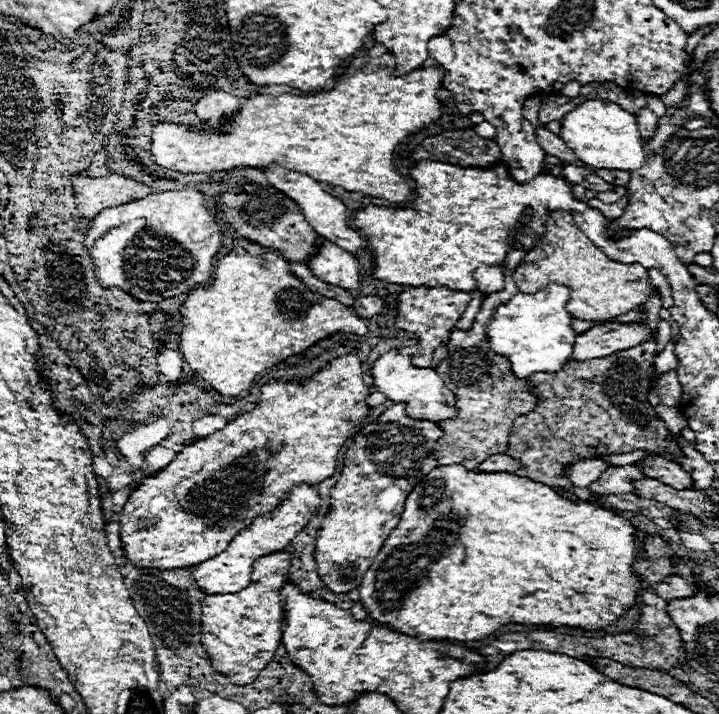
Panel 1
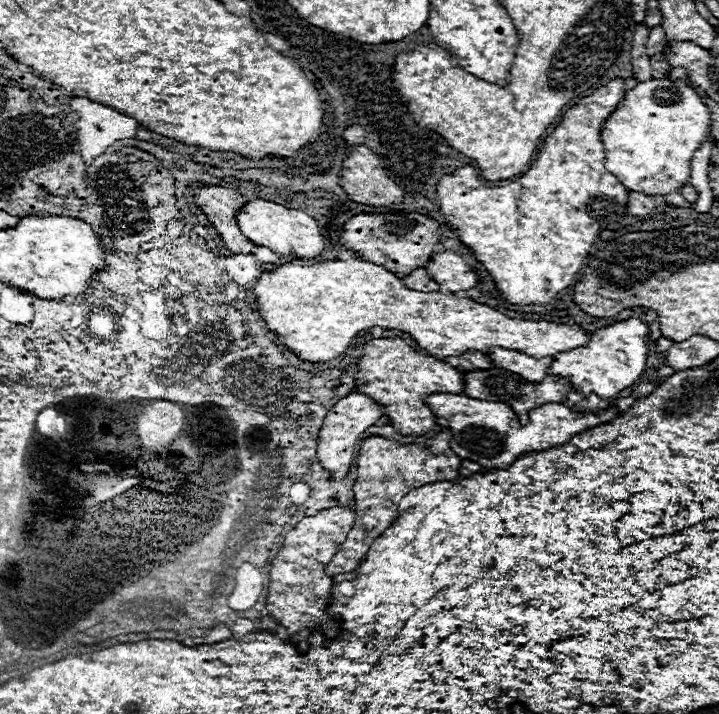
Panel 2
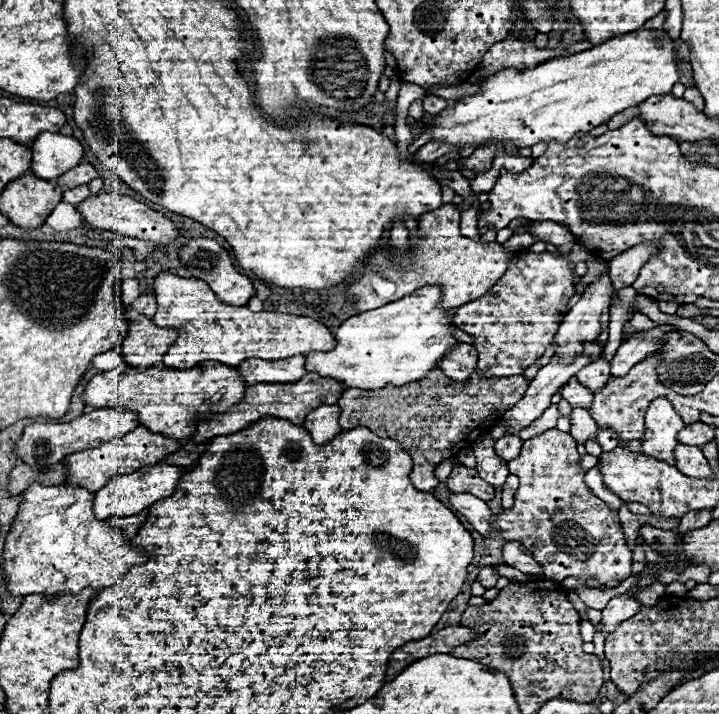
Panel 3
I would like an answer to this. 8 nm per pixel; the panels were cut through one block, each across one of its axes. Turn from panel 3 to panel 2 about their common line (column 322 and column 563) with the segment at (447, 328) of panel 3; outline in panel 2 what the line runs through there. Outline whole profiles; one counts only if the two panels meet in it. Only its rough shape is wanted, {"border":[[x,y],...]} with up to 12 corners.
{"border":[[648,326],[592,332],[548,374],[584,396],[616,398],[646,370]]}

